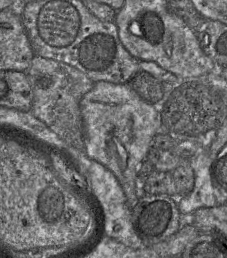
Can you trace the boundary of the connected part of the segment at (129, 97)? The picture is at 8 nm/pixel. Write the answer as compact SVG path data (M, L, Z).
M98 81L80 100L80 112L84 126L85 154L115 175L124 191L127 205L132 210L138 199L146 194L141 190L141 183L138 181L138 167L142 161L146 160L154 136L168 134L168 131L161 124L158 110L153 104L143 100L128 83L114 84Z

